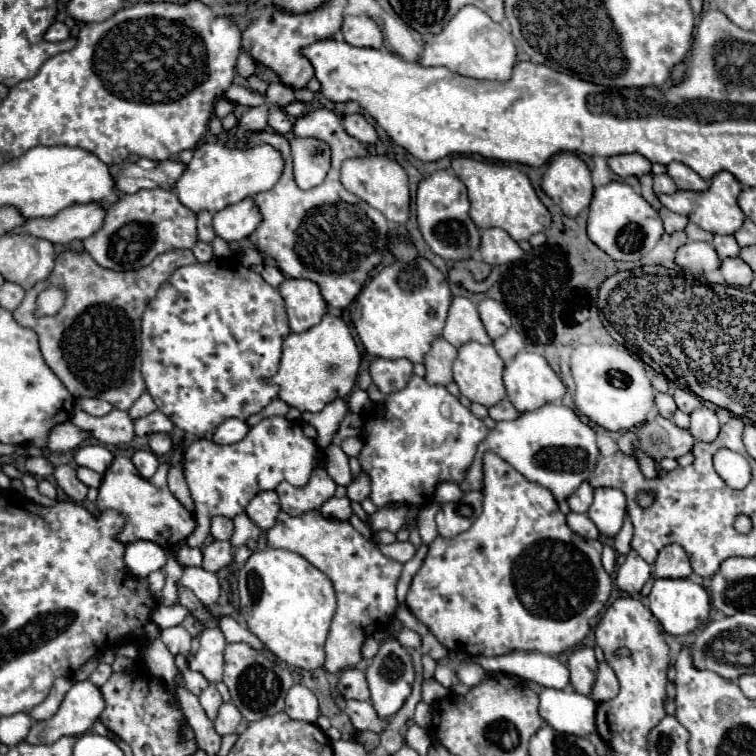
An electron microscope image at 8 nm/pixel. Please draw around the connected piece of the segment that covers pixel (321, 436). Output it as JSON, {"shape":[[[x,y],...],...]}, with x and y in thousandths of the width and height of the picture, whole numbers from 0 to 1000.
{"shape":[[[444,526],[442,532],[437,532],[437,537],[429,537],[429,542],[421,545],[421,548],[402,545],[402,548],[399,548],[399,556],[402,556],[405,561],[410,561],[410,563],[418,566],[421,574],[418,574],[415,582],[418,582],[418,587],[421,587],[426,595],[431,595],[431,593],[437,590],[439,579],[442,579],[442,571],[444,571],[450,556],[452,556],[458,548],[460,548],[460,542],[458,542],[458,529]]]}

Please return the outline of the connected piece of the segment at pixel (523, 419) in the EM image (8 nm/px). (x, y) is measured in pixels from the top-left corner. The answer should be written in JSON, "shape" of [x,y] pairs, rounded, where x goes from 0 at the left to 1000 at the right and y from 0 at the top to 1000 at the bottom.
{"shape":[[[730,532],[706,545],[696,545],[685,556],[659,558],[656,566],[648,569],[643,582],[632,590],[630,606],[619,619],[614,638],[608,640],[614,651],[638,648],[638,601],[643,601],[643,595],[659,601],[701,638],[712,638],[714,643],[725,646],[738,664],[749,661],[770,638],[780,635],[780,627],[786,627],[786,616],[794,606],[788,571],[772,561],[759,542],[741,532]]]}

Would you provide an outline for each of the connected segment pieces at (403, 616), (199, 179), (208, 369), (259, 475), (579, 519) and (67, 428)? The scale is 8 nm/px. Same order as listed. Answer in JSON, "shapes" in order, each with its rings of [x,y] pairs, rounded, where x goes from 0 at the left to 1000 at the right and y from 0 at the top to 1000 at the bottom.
{"shapes":[[[[526,799],[526,804],[524,804],[524,815],[521,815],[524,820],[529,820],[537,831],[542,831],[542,833],[548,833],[548,836],[553,836],[553,839],[563,839],[566,833],[563,833],[563,828],[558,828],[545,812],[542,812],[542,807],[534,802],[534,799]]],[[[267,190],[257,198],[254,214],[246,220],[246,228],[233,241],[235,265],[254,278],[257,283],[275,278],[288,280],[304,270],[312,270],[323,262],[331,262],[341,254],[357,251],[373,230],[373,206],[365,196],[347,190],[336,196],[302,196],[291,190]]],[[[283,341],[272,349],[259,347],[254,352],[241,352],[225,365],[225,370],[220,370],[209,381],[209,389],[204,392],[204,397],[196,402],[196,407],[190,413],[190,421],[188,421],[188,500],[193,505],[196,521],[204,526],[204,534],[209,537],[209,542],[214,548],[220,548],[230,558],[230,563],[235,563],[238,569],[243,569],[249,574],[259,574],[259,577],[280,574],[302,553],[325,556],[328,550],[352,540],[354,532],[368,524],[368,511],[352,508],[349,503],[360,500],[368,492],[368,479],[373,471],[373,452],[378,450],[381,442],[384,442],[384,431],[381,431],[378,405],[376,405],[370,386],[365,381],[360,381],[354,373],[349,373],[349,368],[344,362],[333,360],[331,354],[323,354],[312,341]]],[[[370,550],[352,553],[331,566],[328,577],[312,587],[286,587],[278,579],[254,585],[243,598],[243,630],[259,667],[259,701],[249,709],[249,722],[267,722],[278,706],[278,690],[286,683],[310,685],[323,677],[331,659],[347,648],[362,648],[373,635],[386,643],[402,643],[413,619],[421,614],[415,582],[399,574],[399,561]]],[[[754,677],[751,683],[751,696],[762,704],[762,706],[767,706],[767,709],[772,709],[772,712],[783,712],[783,714],[791,714],[791,698],[786,696],[786,690],[780,690],[780,685],[778,685],[778,680],[762,680],[762,677]]],[[[93,556],[71,563],[71,569],[66,569],[66,579],[63,579],[63,593],[71,598],[90,598],[103,593],[114,579],[119,579],[116,571],[106,569],[103,563],[98,563]]]]}

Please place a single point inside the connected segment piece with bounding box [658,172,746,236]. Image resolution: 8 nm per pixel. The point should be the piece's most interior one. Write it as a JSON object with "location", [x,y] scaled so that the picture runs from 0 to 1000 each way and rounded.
{"location":[948,278]}

